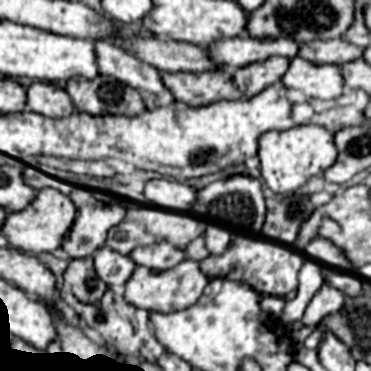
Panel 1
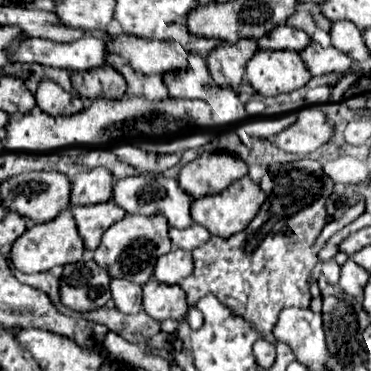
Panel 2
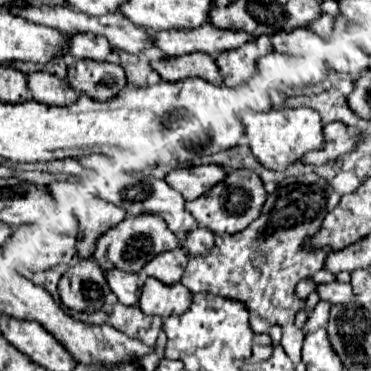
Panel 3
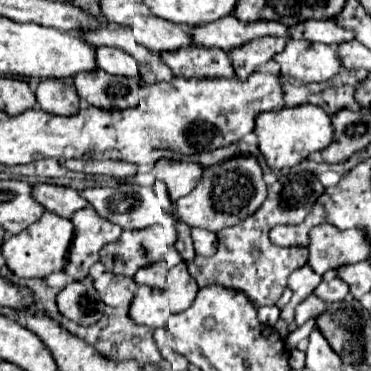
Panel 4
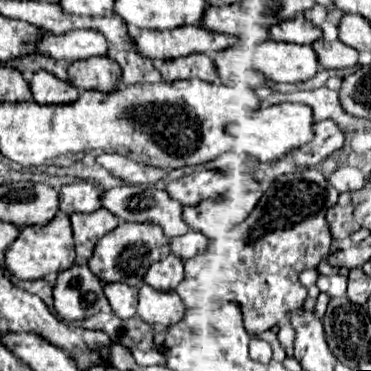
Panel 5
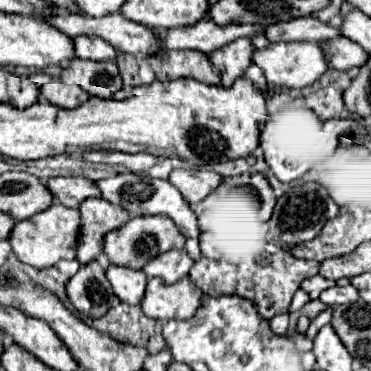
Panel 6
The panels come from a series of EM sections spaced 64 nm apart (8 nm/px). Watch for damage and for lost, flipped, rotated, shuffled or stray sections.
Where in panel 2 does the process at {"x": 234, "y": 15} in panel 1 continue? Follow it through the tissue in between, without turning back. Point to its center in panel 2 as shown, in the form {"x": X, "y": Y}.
{"x": 145, "y": 10}

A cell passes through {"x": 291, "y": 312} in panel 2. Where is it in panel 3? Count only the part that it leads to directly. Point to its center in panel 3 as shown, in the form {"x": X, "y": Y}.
{"x": 323, "y": 365}

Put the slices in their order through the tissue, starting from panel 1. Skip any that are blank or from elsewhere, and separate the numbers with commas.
1, 4, 6, 3, 5, 2

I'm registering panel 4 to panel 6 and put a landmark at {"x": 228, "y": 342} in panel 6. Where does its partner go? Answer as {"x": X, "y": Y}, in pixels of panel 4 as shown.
{"x": 219, "y": 335}

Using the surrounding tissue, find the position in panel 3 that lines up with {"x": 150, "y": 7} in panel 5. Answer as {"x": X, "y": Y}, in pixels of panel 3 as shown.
{"x": 147, "y": 5}

